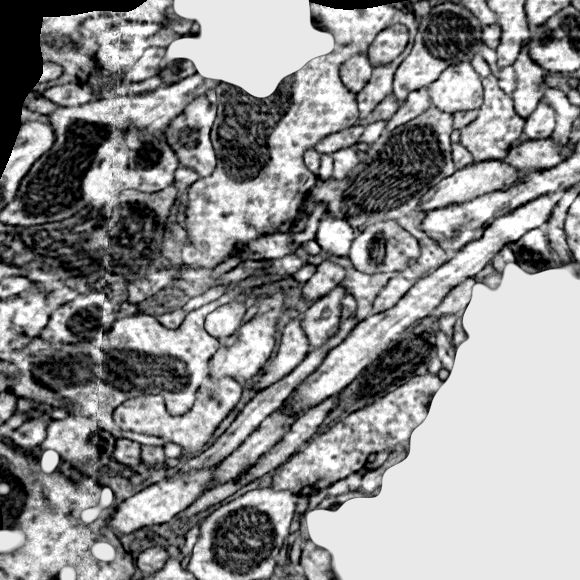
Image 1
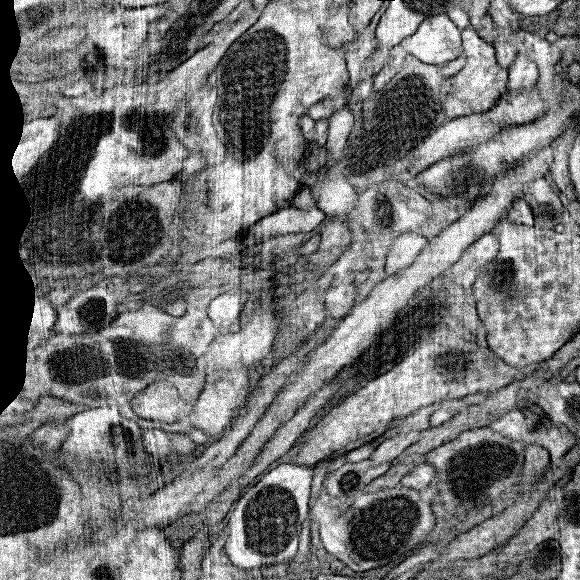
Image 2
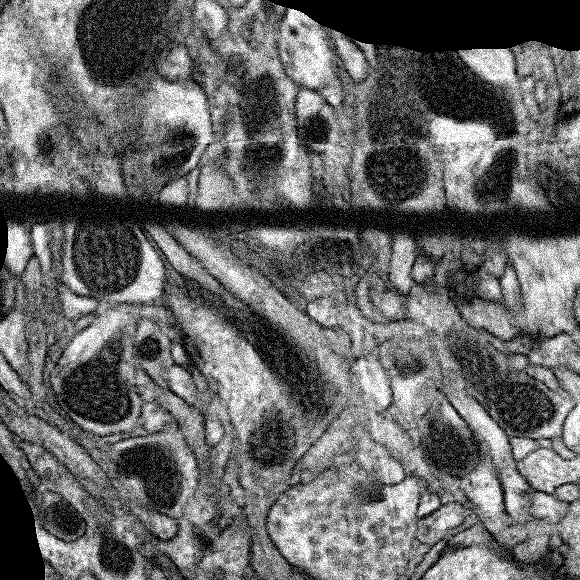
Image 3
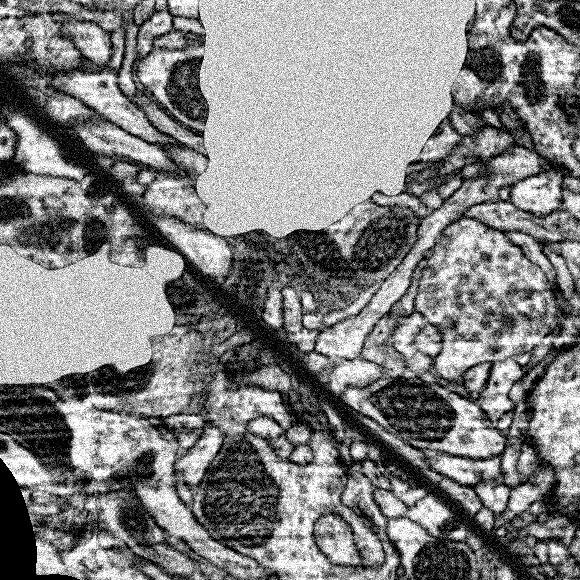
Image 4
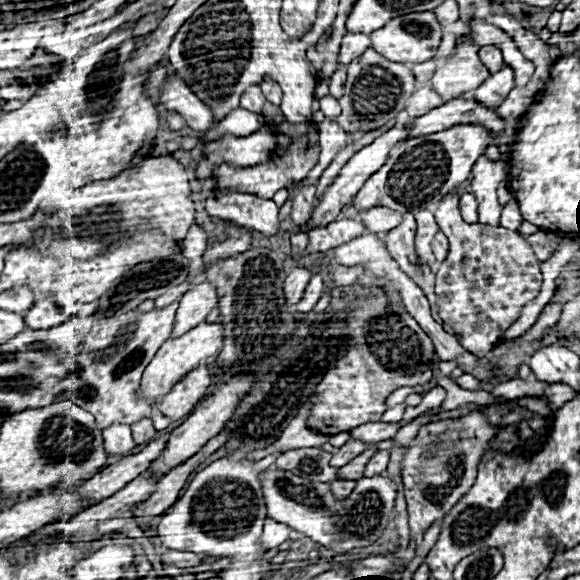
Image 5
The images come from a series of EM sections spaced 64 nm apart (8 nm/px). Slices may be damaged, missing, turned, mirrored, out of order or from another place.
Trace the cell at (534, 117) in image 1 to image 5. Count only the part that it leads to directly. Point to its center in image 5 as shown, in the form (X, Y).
(495, 91)

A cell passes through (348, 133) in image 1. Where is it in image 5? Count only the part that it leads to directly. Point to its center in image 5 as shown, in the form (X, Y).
(272, 91)

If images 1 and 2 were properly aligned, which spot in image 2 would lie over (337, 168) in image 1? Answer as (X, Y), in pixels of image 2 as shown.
(332, 131)

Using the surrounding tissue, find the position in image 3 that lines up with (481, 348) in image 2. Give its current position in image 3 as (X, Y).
(286, 478)

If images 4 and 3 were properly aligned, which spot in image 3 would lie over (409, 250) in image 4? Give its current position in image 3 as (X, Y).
(290, 466)

